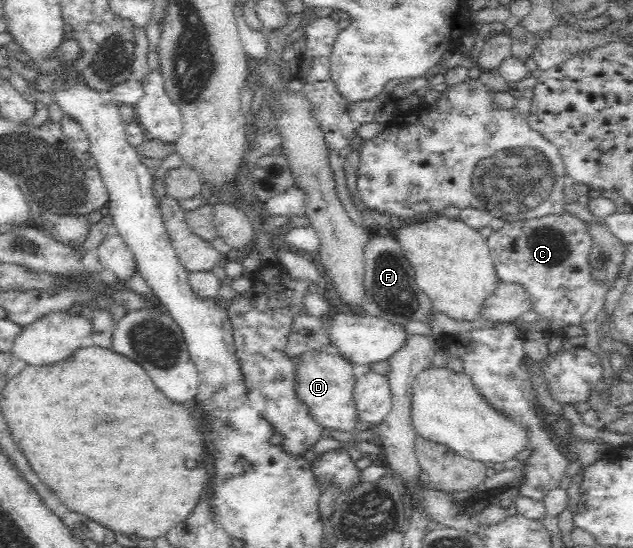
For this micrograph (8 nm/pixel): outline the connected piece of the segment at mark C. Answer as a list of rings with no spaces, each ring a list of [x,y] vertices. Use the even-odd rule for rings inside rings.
[[[565,211],[525,221],[505,221],[502,228],[493,231],[486,239],[497,279],[522,286],[528,292],[529,308],[536,312],[540,320],[548,322],[547,328],[550,330],[582,326],[586,322],[595,321],[602,312],[609,287],[608,284],[604,286],[591,279],[588,255],[593,242],[587,235],[585,222],[578,217]]]

